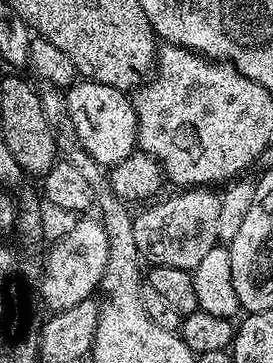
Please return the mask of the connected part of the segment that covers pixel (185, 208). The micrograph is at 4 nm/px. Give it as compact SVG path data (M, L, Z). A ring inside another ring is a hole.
M192 187L166 197L141 208L144 210L133 216L134 243L138 243L138 251L145 262L191 271L218 245L220 193L208 187Z

